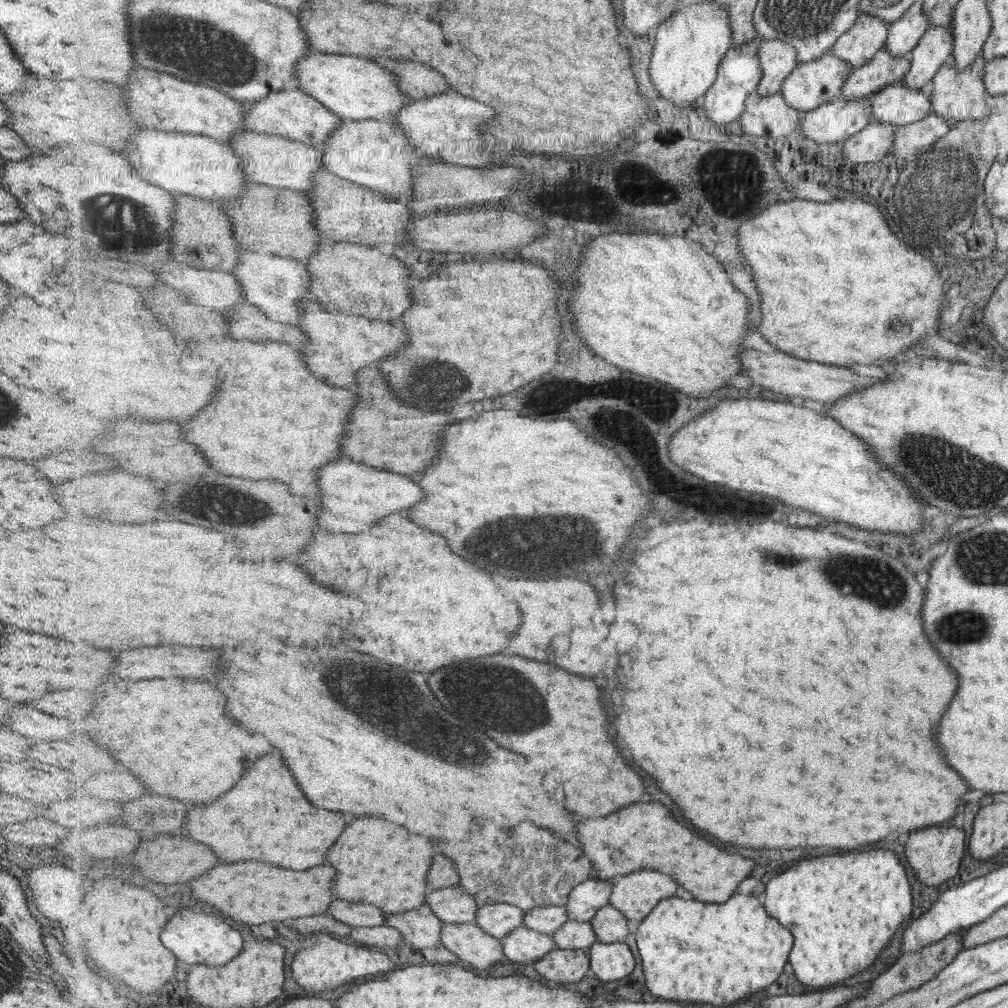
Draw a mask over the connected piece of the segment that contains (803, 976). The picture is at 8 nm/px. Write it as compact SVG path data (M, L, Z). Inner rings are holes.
M889 850L803 860L791 870L773 878L767 884L767 890L764 888L762 899L769 914L773 914L783 926L789 926L791 934L797 938L797 946L790 954L790 963L796 977L814 990L841 985L844 980L873 966L914 911L913 890L907 868Z

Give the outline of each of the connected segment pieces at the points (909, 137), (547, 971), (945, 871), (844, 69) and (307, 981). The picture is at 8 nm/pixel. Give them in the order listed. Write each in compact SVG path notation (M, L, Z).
M929 112L916 123L899 126L895 132L893 152L899 158L909 158L912 150L927 150L941 139L952 127L951 120L940 117L937 113Z
M556 948L534 962L534 965L545 979L555 982L579 982L592 971L590 956L581 949Z
M953 826L925 828L911 834L907 842L907 862L915 871L918 882L925 886L937 886L957 874L963 850L965 850L965 836L961 828L953 828Z
M829 51L811 62L801 62L796 70L783 83L782 91L785 102L802 114L816 110L819 106L841 97L845 81L853 74L855 67L845 59Z
M316 933L307 937L302 948L295 952L291 964L292 978L307 992L318 992L325 989L339 988L351 980L377 974L381 970L389 972L397 966L376 948L361 944L345 944L329 933Z

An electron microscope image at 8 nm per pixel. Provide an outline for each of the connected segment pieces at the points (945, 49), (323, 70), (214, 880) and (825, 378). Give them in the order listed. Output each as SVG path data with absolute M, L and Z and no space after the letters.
M951 23L949 26L929 25L909 56L912 68L905 75L905 84L913 90L928 88L940 66L951 59L953 49Z
M311 51L308 56L304 56L298 61L296 67L297 75L295 76L297 76L298 85L295 84L294 87L310 94L309 96L319 100L327 110L333 111L345 120L384 120L386 117L396 116L401 109L405 109L409 105L410 100L413 100L409 94L401 92L399 76L389 70L389 65L381 66L379 60L372 61L362 55L327 54Z
M241 862L241 864L223 864L193 880L193 894L219 908L223 914L245 922L245 924L265 924L277 920L281 923L290 923L297 918L303 919L319 912L327 914L333 904L333 880L337 870L333 866L317 866L311 870L285 870L275 868L267 862Z
M747 350L743 354L743 372L754 383L767 388L771 393L786 394L796 400L809 398L834 404L852 392L859 392L879 383L879 378L858 376L847 367L832 366L817 361L806 361L777 350L777 354L767 354L759 350Z

